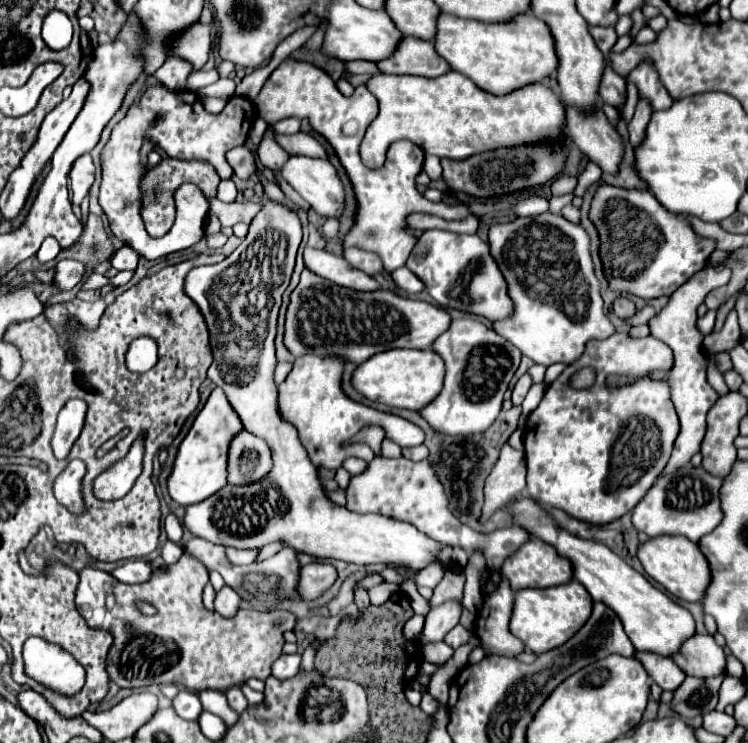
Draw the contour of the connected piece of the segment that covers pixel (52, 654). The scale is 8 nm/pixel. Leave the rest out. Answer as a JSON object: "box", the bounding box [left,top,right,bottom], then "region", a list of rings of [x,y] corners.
{"box":[24,637,85,696],"region":[[[30,637],[24,643],[24,673],[60,695],[72,696],[85,683],[84,668],[60,646]]]}

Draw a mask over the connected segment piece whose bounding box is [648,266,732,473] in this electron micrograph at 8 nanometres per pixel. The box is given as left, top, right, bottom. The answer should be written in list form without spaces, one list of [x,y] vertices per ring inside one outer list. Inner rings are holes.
[[[729,266],[724,267],[722,271],[716,271],[714,267],[706,267],[698,273],[694,273],[682,287],[678,287],[678,291],[674,291],[666,303],[666,307],[662,307],[650,321],[650,337],[664,341],[672,353],[674,353],[674,365],[668,371],[668,383],[670,383],[670,397],[672,403],[676,407],[676,413],[680,417],[680,435],[674,443],[674,451],[672,457],[668,461],[666,473],[674,473],[674,469],[680,469],[682,465],[686,465],[694,453],[700,451],[700,443],[706,435],[706,413],[710,411],[710,407],[718,401],[718,393],[708,385],[706,381],[706,367],[708,367],[708,359],[702,347],[704,335],[698,331],[696,327],[696,307],[704,301],[704,297],[714,289],[714,287],[722,287],[730,281],[732,269]]]

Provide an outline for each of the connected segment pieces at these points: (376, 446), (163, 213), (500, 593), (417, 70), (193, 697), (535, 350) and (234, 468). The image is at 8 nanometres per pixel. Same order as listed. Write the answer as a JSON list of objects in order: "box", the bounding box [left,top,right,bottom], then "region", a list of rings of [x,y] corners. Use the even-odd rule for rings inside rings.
[{"box":[346,427,384,457],"region":[[[370,427],[370,429],[364,429],[364,433],[358,433],[346,443],[366,441],[372,447],[372,451],[376,453],[376,457],[380,457],[380,443],[382,443],[382,439],[384,439],[384,431],[378,429],[378,427]]]},{"box":[140,159,220,238],"region":[[[164,159],[160,165],[148,169],[144,181],[140,183],[142,193],[142,219],[150,236],[160,238],[172,227],[175,220],[175,203],[173,194],[182,183],[194,183],[202,189],[202,193],[212,199],[216,195],[216,187],[220,183],[218,173],[210,169],[204,161],[182,161],[182,159]]]},{"box":[478,579,524,657],"region":[[[502,579],[498,591],[484,599],[480,621],[478,621],[478,637],[484,647],[494,655],[514,657],[524,651],[522,641],[518,641],[510,629],[510,609],[514,603],[514,593],[506,579]]]},{"box":[376,37,450,77],"region":[[[402,37],[394,53],[378,61],[376,67],[380,73],[422,77],[440,77],[450,71],[446,61],[442,61],[438,53],[434,53],[434,45],[416,37]]]},{"box":[172,689,202,719],"region":[[[180,689],[180,693],[172,699],[174,711],[184,719],[198,719],[202,713],[202,705],[198,705],[198,695],[186,689]]]},{"box":[488,213,614,365],"region":[[[542,213],[536,217],[518,217],[508,223],[498,223],[490,227],[488,243],[492,249],[498,267],[502,269],[510,297],[514,301],[514,317],[506,321],[494,323],[494,331],[498,331],[506,341],[516,345],[522,355],[530,357],[534,363],[540,365],[554,365],[554,363],[574,363],[586,349],[586,343],[592,339],[608,339],[614,333],[614,325],[604,313],[604,303],[600,297],[600,283],[592,271],[590,259],[590,237],[586,231],[566,221],[562,215]]]},{"box":[228,431,270,485],"region":[[[240,431],[228,447],[228,483],[248,485],[270,471],[270,447],[262,437]]]}]

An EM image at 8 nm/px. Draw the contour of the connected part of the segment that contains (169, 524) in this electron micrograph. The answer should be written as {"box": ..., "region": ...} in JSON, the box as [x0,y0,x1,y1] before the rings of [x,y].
{"box":[164,513,184,543],"region":[[[170,513],[168,517],[166,517],[166,523],[164,523],[164,529],[166,529],[166,535],[168,535],[168,539],[170,541],[174,541],[174,543],[178,543],[180,539],[182,539],[182,533],[184,533],[184,529],[182,529],[182,525],[180,525],[180,521]]]}

